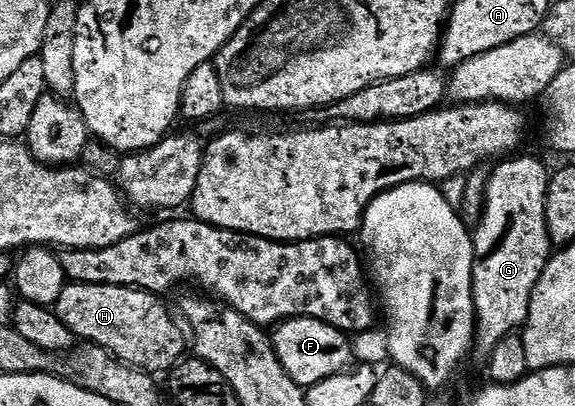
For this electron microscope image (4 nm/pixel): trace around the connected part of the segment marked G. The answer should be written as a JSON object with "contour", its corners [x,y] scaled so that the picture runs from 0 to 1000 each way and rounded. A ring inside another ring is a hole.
{"contour":[[[890,384],[871,397],[847,441],[842,473],[838,534],[824,567],[824,633],[821,640],[821,736],[828,751],[826,860],[837,862],[842,877],[854,874],[856,860],[882,823],[899,820],[918,783],[918,761],[929,709],[950,660],[963,608],[953,579],[950,542],[950,493],[953,490],[951,419],[932,389]]]}

